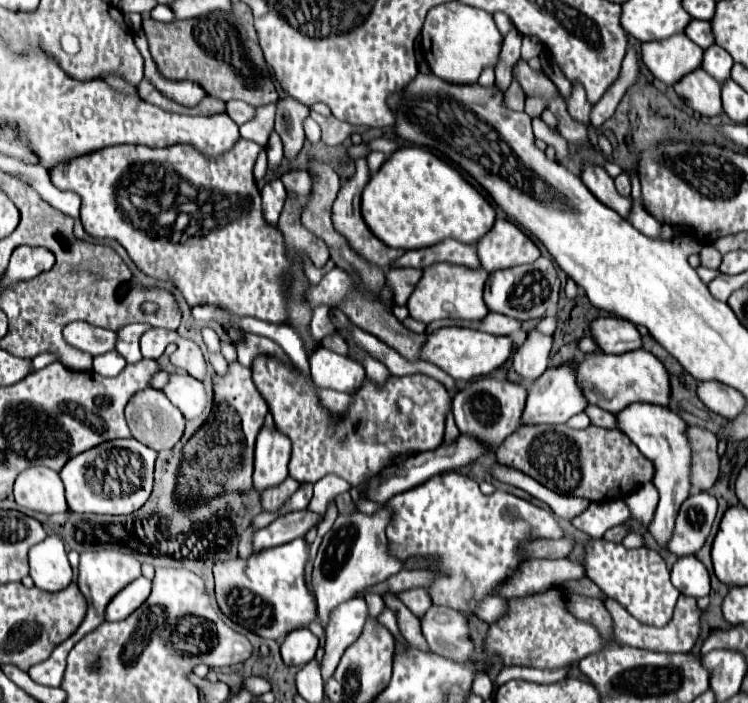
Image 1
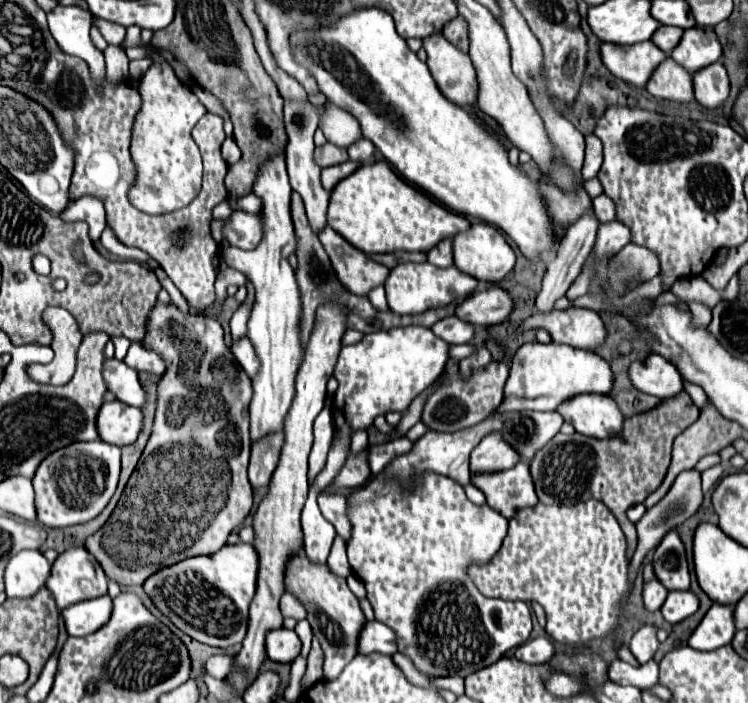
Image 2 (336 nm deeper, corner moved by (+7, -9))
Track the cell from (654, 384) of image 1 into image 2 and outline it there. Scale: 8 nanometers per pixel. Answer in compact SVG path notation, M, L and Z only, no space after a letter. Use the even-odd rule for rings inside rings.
M524 344L514 354L510 366L510 378L504 388L504 400L494 410L494 414L504 412L522 412L522 410L540 410L552 412L562 402L578 394L610 394L614 388L614 372L610 364L596 352L586 352L582 348L564 346L564 344Z

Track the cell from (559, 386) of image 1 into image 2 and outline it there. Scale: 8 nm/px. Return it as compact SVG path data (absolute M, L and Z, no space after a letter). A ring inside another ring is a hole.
M500 432L482 438L470 456L470 472L500 472L520 462L518 450L510 446Z

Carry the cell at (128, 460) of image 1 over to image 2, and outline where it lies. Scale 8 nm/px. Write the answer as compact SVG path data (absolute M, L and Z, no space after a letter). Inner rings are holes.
M78 442L42 460L32 480L36 492L38 522L50 528L66 528L94 520L110 502L120 478L122 450L108 442Z

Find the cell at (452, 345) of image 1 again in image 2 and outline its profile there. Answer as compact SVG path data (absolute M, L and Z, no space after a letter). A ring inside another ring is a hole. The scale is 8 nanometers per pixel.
M422 326L374 332L370 336L364 336L358 344L342 348L334 370L334 376L338 380L338 390L332 396L334 440L324 470L316 476L314 484L310 486L308 502L314 502L316 496L322 490L326 490L342 470L348 458L352 434L356 430L368 430L378 414L388 414L396 410L404 412L424 388L428 388L432 382L440 378L448 358L450 358L450 344L434 336L430 328Z

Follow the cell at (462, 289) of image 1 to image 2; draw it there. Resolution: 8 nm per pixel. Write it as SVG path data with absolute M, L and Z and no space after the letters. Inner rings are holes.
M406 262L406 264L398 264L396 268L390 270L390 276L388 276L384 288L386 288L388 306L392 312L396 312L398 316L414 316L414 314L422 314L430 308L444 308L452 302L456 302L456 304L464 302L464 298L468 298L476 292L478 280L474 280L472 276L466 276L456 266L438 268L428 262L424 262L424 264Z

